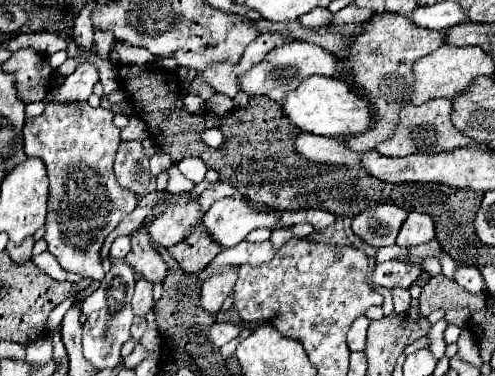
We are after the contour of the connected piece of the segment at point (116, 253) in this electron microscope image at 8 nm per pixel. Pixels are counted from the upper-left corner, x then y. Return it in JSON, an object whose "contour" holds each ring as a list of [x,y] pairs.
{"contour":[[[118,237],[114,243],[112,243],[112,249],[110,249],[110,257],[114,259],[124,259],[130,251],[130,237]]]}

